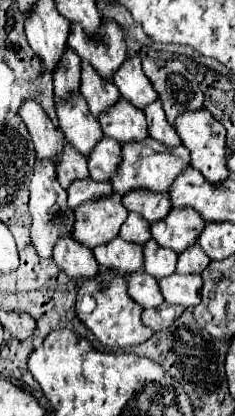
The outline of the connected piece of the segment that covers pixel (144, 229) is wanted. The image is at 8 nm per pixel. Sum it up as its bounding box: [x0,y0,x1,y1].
[120,215,152,245]

